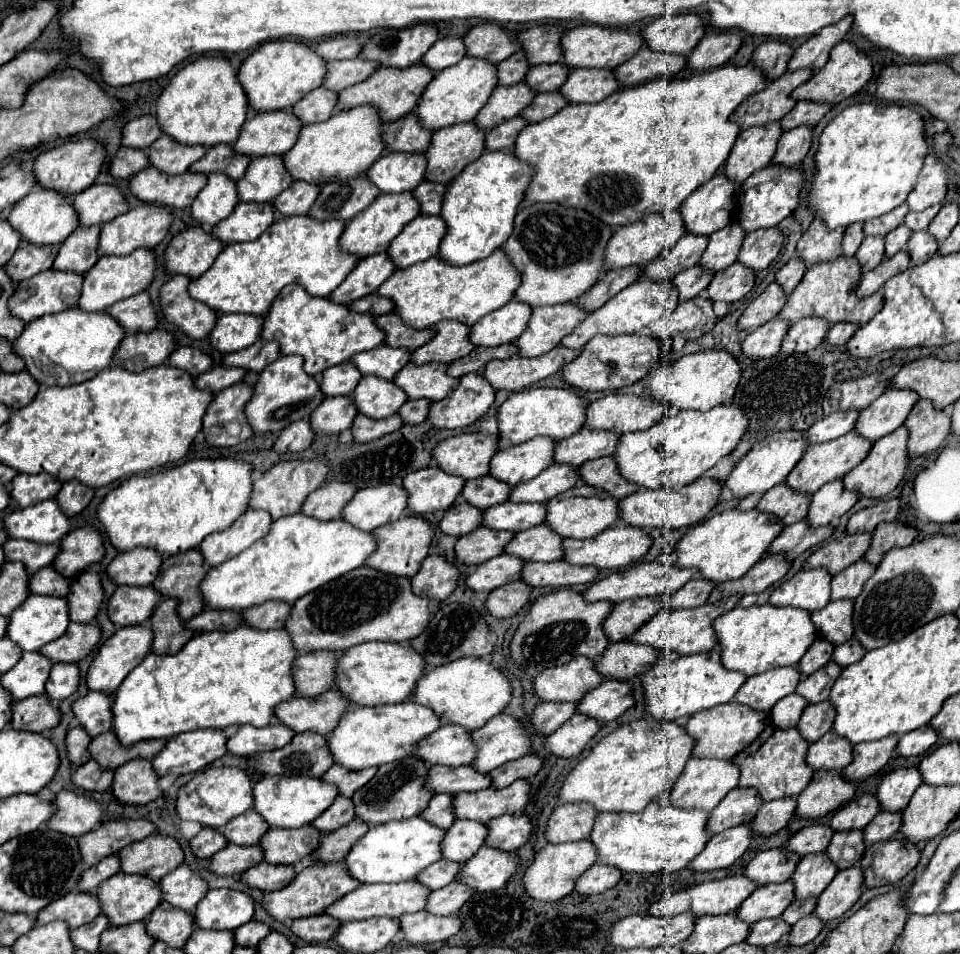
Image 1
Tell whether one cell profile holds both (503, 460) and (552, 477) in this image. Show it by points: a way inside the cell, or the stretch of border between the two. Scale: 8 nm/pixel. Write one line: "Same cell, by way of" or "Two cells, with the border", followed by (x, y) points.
Two cells, with the border (512, 487), (524, 481), (534, 479), (534, 477), (540, 475), (544, 469), (547, 469), (555, 462)

